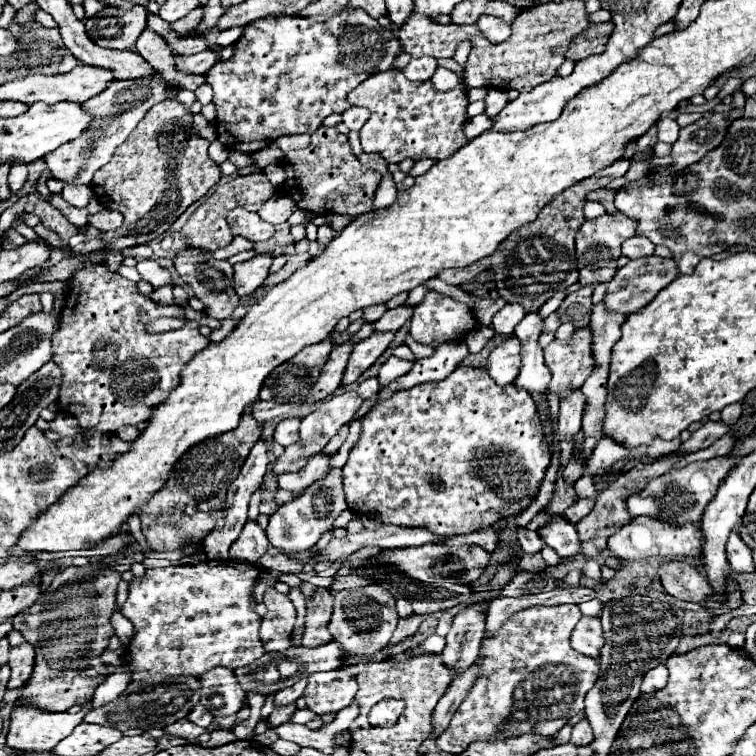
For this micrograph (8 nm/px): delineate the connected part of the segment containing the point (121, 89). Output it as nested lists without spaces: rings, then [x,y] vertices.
[[[152,71],[152,77],[138,77],[130,81],[114,79],[102,93],[98,93],[96,97],[84,103],[84,107],[96,117],[90,129],[86,129],[76,141],[64,143],[56,151],[48,153],[48,157],[44,157],[52,177],[60,181],[68,181],[68,183],[78,183],[78,185],[90,183],[94,171],[110,161],[116,147],[126,141],[126,137],[134,131],[134,127],[140,123],[146,111],[164,99],[176,97],[176,93],[178,93],[178,87],[164,81],[162,73],[158,71]]]

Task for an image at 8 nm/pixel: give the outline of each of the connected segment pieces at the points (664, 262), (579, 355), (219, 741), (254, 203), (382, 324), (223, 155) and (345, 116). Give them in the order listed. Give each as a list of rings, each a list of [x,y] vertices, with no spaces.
[[[642,257],[642,259],[632,259],[628,265],[618,269],[614,279],[608,283],[608,291],[604,297],[604,305],[608,311],[618,311],[618,313],[636,313],[644,309],[666,285],[670,285],[678,277],[676,261],[672,257]]]
[[[578,329],[568,343],[552,341],[544,349],[544,357],[552,373],[548,393],[556,393],[558,399],[568,397],[568,393],[582,387],[592,371],[590,329]]]
[[[218,729],[218,731],[212,731],[210,733],[210,739],[200,743],[202,747],[218,747],[218,745],[224,745],[224,743],[230,743],[230,741],[236,741],[234,733],[232,731],[226,731],[226,729]]]
[[[250,173],[250,175],[242,175],[242,177],[232,177],[228,183],[218,185],[212,191],[212,195],[208,195],[206,201],[190,215],[190,219],[186,221],[186,225],[180,231],[182,241],[186,245],[192,245],[192,247],[202,249],[202,251],[214,251],[218,247],[226,247],[232,241],[232,233],[230,233],[230,227],[226,223],[228,211],[243,207],[248,211],[258,212],[260,205],[266,199],[270,199],[272,193],[274,193],[274,187],[270,185],[270,181],[266,179],[264,173]]]
[[[400,305],[400,307],[394,307],[394,309],[388,309],[376,323],[374,323],[374,329],[378,331],[398,331],[414,313],[414,307],[412,305]]]
[[[214,139],[214,143],[210,143],[210,157],[220,165],[228,159],[228,149],[224,149],[224,145],[220,145],[218,139]]]
[[[350,107],[342,113],[342,121],[350,131],[360,131],[360,127],[366,123],[368,117],[370,117],[370,111],[362,107]]]

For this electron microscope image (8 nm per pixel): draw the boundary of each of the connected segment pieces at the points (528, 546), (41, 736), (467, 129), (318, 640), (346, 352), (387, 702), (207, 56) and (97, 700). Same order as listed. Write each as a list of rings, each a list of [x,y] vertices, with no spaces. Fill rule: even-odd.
[[[518,527],[518,529],[516,529],[516,535],[518,535],[518,541],[522,543],[522,551],[524,551],[524,553],[536,553],[536,551],[540,551],[542,545],[544,545],[542,537],[538,537],[534,531],[530,531],[530,529],[526,529],[526,527]]]
[[[92,701],[85,703],[82,706],[82,710],[76,714],[50,713],[50,711],[42,711],[42,709],[34,709],[34,707],[16,707],[12,711],[6,745],[10,749],[22,751],[22,753],[32,753],[32,755],[48,753],[48,751],[52,751],[60,743],[60,739],[68,737],[68,733],[72,733],[72,729],[82,723],[86,713],[91,709]]]
[[[484,113],[468,119],[466,125],[464,125],[464,137],[466,137],[466,141],[478,137],[478,135],[480,135],[482,131],[486,131],[490,125],[492,125],[492,121],[490,121],[490,117],[486,117]]]
[[[306,627],[304,637],[302,637],[302,645],[304,647],[318,647],[324,645],[332,639],[332,635],[328,633],[326,627]]]
[[[350,335],[350,339],[342,341],[340,345],[334,345],[330,357],[328,357],[328,363],[324,365],[316,385],[312,385],[310,393],[306,397],[302,397],[302,401],[306,403],[314,403],[318,399],[324,399],[328,395],[332,395],[340,383],[342,383],[342,375],[344,375],[344,369],[346,369],[346,363],[348,363],[348,357],[352,353],[352,347],[354,347],[354,335]]]
[[[382,699],[380,703],[374,705],[374,709],[370,711],[368,719],[372,725],[378,725],[378,727],[390,727],[398,721],[400,713],[404,711],[404,701],[398,701],[398,699]]]
[[[206,49],[198,55],[192,55],[192,57],[186,57],[186,59],[176,59],[176,67],[186,71],[186,73],[196,73],[196,75],[206,75],[208,69],[216,63],[216,55]]]
[[[116,667],[114,673],[110,673],[94,691],[94,707],[98,705],[104,705],[104,703],[110,703],[114,701],[120,693],[124,693],[124,689],[128,687],[130,683],[130,673],[126,667]]]

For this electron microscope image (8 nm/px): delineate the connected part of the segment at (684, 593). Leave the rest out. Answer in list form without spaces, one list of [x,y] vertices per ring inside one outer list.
[[[666,561],[658,567],[658,577],[662,581],[664,591],[674,595],[676,599],[706,603],[710,595],[710,587],[706,577],[698,567],[692,567],[686,561]]]

